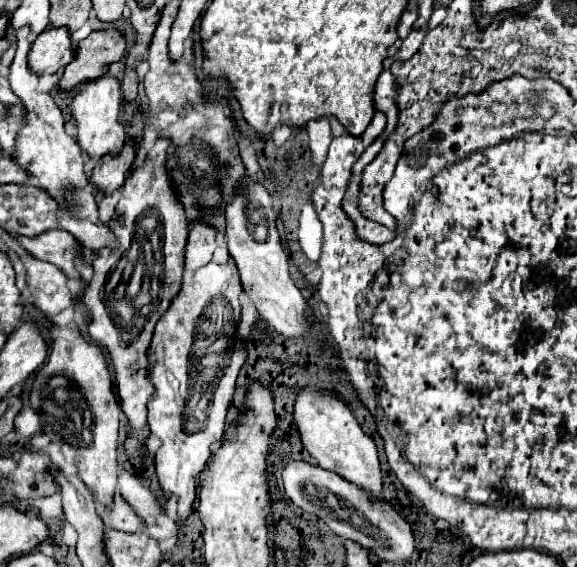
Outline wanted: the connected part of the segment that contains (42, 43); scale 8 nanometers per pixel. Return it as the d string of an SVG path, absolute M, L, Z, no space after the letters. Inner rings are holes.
M67 27L43 31L29 53L29 67L35 73L57 73L75 57L75 45Z

